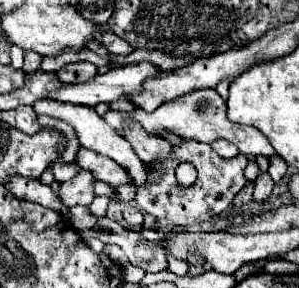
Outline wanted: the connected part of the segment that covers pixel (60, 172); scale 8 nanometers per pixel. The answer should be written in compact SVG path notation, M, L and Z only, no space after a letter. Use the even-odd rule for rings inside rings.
M58 160L51 166L51 170L55 176L55 179L59 183L63 183L75 177L80 168L75 163L65 164Z

